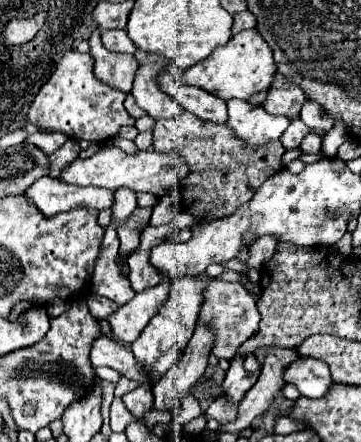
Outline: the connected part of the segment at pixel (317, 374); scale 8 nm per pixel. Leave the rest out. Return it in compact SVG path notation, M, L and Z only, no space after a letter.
M298 357L284 369L284 381L298 387L306 397L322 397L332 385L330 371L314 357Z

